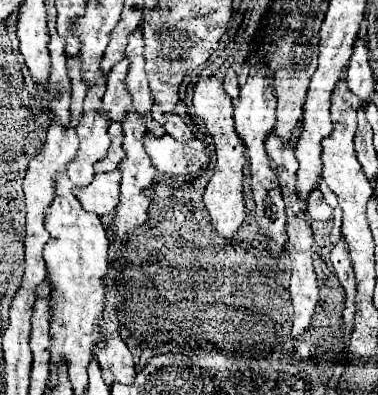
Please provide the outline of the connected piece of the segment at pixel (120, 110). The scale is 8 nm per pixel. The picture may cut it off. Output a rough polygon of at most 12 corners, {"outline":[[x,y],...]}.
{"outline":[[128,59],[108,73],[100,113],[108,121],[122,121],[132,107],[124,87]]}

